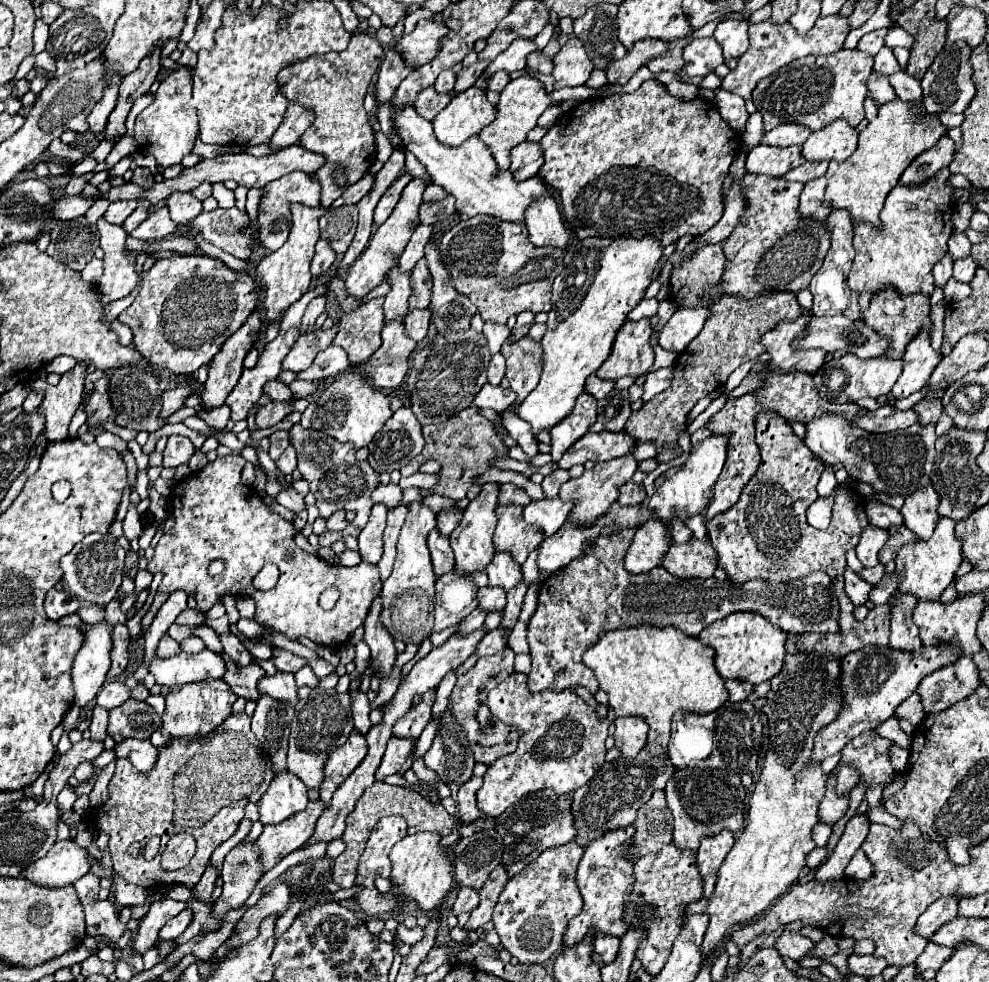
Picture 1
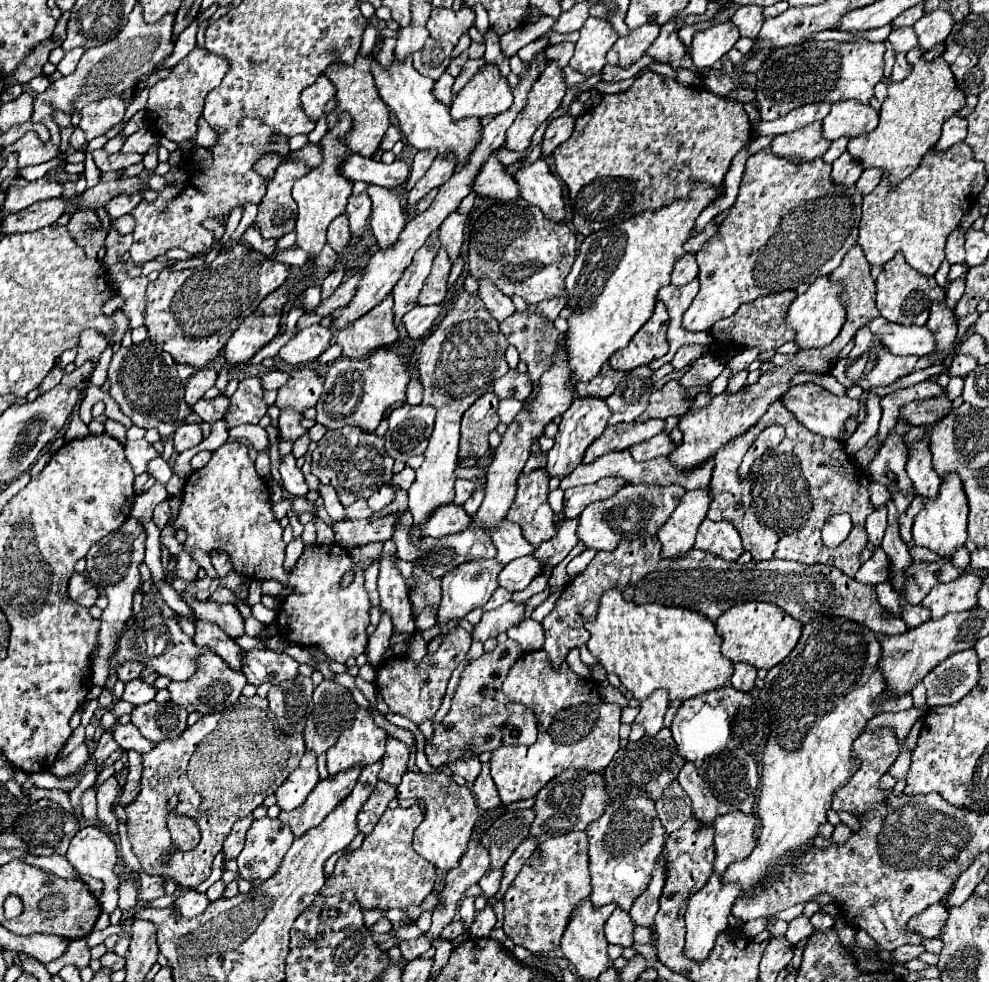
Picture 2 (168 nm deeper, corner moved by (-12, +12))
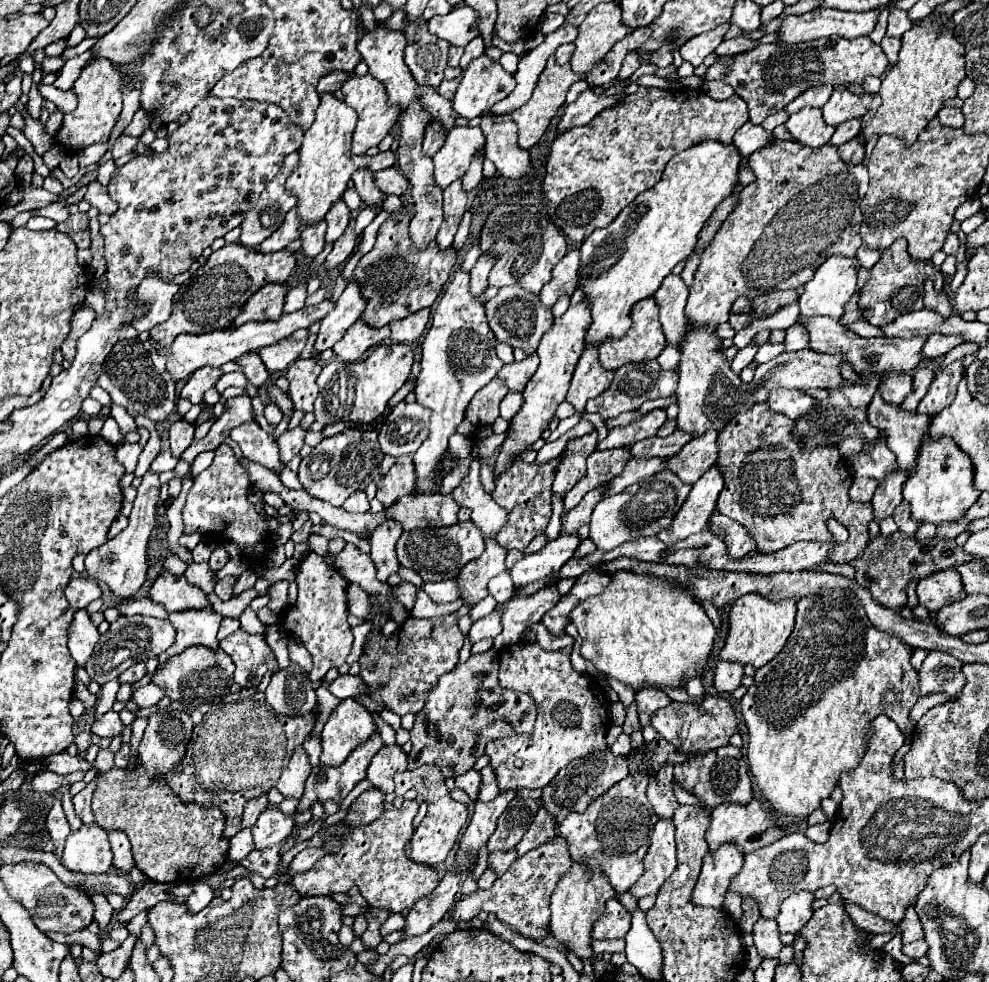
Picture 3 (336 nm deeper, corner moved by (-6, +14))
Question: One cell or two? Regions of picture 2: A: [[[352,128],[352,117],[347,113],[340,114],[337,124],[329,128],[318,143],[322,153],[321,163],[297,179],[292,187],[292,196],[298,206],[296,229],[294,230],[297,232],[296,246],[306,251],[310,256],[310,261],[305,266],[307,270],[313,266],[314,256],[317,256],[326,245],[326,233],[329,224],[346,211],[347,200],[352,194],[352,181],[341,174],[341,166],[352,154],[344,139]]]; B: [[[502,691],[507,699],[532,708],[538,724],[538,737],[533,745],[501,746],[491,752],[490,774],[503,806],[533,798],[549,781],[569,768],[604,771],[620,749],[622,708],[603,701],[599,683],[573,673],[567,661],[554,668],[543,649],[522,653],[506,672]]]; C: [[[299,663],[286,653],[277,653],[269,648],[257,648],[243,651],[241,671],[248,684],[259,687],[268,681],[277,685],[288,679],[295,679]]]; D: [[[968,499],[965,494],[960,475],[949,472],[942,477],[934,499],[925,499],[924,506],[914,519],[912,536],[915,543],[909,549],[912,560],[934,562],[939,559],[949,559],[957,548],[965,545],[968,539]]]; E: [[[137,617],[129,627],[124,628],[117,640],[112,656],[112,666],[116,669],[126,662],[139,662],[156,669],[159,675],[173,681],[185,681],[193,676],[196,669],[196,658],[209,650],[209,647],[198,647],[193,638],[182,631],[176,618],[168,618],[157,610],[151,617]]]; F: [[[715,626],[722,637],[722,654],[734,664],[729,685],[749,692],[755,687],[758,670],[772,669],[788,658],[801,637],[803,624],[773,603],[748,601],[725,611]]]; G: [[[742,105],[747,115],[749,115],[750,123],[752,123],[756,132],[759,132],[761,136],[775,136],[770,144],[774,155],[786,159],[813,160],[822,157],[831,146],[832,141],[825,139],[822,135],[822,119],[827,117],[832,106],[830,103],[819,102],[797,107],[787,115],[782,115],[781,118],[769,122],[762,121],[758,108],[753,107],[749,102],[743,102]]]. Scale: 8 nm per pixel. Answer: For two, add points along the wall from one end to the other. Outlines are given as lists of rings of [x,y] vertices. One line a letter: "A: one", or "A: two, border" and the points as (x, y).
A: one
B: one
C: one
D: two, border (915, 545), (926, 546), (930, 550), (934, 550), (941, 558)
E: one
F: two, border (734, 664), (744, 661), (758, 669)
G: two, border (821, 121), (814, 120), (805, 126), (775, 136)

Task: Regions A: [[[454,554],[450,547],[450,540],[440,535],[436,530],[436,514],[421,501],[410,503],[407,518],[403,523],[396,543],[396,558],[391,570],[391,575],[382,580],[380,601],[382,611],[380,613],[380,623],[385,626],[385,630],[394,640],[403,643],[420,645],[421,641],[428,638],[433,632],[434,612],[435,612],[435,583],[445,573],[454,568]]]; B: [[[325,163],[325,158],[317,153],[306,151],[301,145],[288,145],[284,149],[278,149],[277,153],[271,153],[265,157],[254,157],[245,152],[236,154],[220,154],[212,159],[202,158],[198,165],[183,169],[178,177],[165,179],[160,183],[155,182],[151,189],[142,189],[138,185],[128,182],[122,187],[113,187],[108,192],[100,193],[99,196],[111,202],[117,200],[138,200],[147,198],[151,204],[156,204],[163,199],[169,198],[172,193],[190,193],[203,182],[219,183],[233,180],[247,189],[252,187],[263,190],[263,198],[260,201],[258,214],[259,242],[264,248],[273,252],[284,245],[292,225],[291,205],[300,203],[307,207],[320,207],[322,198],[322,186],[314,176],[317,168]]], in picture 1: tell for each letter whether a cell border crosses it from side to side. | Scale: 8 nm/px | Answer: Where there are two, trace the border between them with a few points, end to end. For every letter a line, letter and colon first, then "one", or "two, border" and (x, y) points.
A: two, border (435, 530), (427, 536), (426, 546), (433, 573), (436, 577)
B: two, border (313, 175), (301, 170), (293, 170), (275, 180), (271, 180), (264, 188)

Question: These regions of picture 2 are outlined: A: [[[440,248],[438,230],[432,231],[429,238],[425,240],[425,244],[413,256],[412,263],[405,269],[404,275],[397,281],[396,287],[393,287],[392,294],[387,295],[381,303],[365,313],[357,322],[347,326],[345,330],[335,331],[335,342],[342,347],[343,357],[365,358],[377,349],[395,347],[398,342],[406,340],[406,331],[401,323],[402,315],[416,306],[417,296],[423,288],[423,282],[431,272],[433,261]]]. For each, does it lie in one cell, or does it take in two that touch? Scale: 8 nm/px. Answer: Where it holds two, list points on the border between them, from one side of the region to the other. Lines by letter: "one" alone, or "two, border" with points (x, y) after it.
A: two, border (392, 294), (393, 321), (399, 331), (399, 341)

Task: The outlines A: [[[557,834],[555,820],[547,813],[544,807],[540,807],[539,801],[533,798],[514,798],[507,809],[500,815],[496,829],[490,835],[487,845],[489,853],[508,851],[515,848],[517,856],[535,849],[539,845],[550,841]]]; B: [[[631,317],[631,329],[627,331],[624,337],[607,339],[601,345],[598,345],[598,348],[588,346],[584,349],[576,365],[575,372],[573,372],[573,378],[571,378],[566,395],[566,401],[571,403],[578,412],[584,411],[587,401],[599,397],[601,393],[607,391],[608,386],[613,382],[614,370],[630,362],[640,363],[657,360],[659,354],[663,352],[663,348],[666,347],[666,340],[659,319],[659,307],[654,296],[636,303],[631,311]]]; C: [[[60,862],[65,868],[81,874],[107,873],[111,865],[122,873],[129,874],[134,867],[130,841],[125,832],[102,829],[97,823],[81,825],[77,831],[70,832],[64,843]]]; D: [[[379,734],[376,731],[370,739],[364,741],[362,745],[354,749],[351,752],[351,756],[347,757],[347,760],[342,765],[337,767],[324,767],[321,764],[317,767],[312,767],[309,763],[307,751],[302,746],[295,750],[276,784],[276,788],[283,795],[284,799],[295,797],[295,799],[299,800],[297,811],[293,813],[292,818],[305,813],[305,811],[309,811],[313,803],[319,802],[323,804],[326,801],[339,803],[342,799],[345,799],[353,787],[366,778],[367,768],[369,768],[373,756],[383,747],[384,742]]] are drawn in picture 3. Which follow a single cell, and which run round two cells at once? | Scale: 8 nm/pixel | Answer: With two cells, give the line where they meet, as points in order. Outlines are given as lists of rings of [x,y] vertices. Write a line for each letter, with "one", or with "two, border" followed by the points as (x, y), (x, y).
A: two, border (539, 806), (528, 828), (515, 847)
B: two, border (598, 348), (599, 362), (605, 368), (613, 370)
C: two, border (107, 830), (106, 834), (113, 852), (112, 864)
D: two, border (312, 767), (305, 780), (303, 792), (298, 799)

